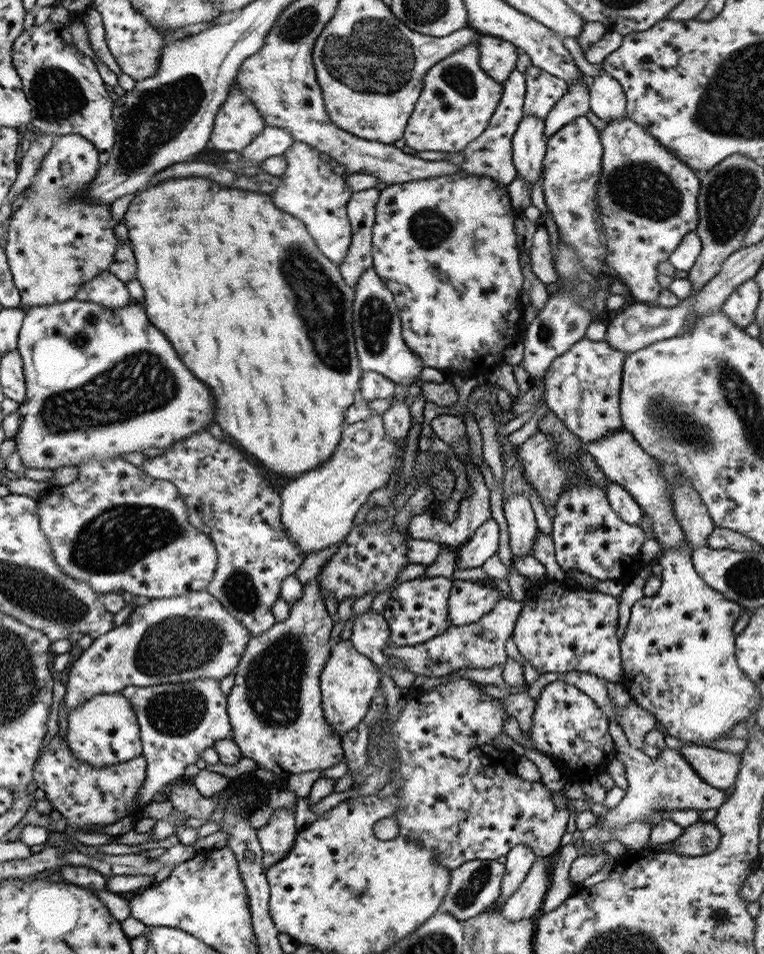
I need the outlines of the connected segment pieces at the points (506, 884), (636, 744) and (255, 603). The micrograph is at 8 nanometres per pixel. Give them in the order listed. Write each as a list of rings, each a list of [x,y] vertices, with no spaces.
[[[516,844],[513,848],[509,849],[509,852],[505,856],[506,860],[503,865],[504,875],[501,879],[501,892],[493,904],[497,908],[517,890],[518,884],[527,875],[527,872],[529,872],[531,866],[533,866],[533,862],[536,860],[534,852],[524,844]]]
[[[633,700],[625,708],[615,709],[617,726],[621,728],[626,746],[636,753],[640,753],[644,746],[643,738],[650,730],[655,728],[654,716],[643,710]]]
[[[198,430],[194,432],[191,436],[186,436],[173,444],[169,444],[165,451],[161,455],[157,455],[152,458],[148,458],[143,461],[143,464],[139,468],[150,477],[157,480],[168,480],[171,484],[176,486],[177,492],[181,495],[185,506],[187,507],[188,518],[187,522],[195,528],[197,531],[204,532],[210,541],[214,544],[217,553],[217,566],[215,572],[213,573],[211,582],[206,586],[206,590],[213,598],[216,598],[221,606],[231,615],[235,620],[238,620],[247,631],[249,631],[250,636],[257,636],[262,632],[265,632],[274,622],[274,618],[271,612],[272,604],[278,599],[278,592],[280,587],[280,582],[290,574],[294,574],[295,570],[301,566],[301,562],[305,556],[300,553],[300,548],[294,543],[294,540],[283,530],[283,524],[281,524],[280,518],[280,494],[278,489],[274,489],[269,485],[266,474],[263,476],[261,474],[260,466],[253,465],[247,458],[243,457],[243,454],[239,454],[233,446],[225,441],[216,441],[215,438],[208,431]]]

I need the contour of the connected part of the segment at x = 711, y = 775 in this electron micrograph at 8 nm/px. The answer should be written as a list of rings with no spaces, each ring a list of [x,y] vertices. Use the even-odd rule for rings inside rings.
[[[683,744],[677,750],[709,787],[729,792],[734,786],[740,768],[740,755],[695,744]]]

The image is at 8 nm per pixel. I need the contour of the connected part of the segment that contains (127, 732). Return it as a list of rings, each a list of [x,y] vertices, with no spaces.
[[[105,693],[92,696],[77,708],[72,708],[72,711],[67,714],[66,720],[67,747],[69,747],[69,751],[73,753],[73,757],[79,759],[81,763],[87,763],[87,765],[91,765],[91,767],[101,769],[101,767],[125,763],[141,755],[141,742],[137,719],[129,701],[121,693]]]

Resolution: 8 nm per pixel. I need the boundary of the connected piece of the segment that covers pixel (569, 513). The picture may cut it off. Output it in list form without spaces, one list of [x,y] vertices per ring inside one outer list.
[[[571,477],[568,487],[561,491],[553,506],[552,532],[549,534],[554,544],[554,557],[559,568],[564,572],[577,570],[597,580],[624,581],[634,575],[641,567],[639,548],[645,542],[646,535],[638,526],[625,524],[609,506],[604,490],[597,483],[590,483],[583,477]]]

